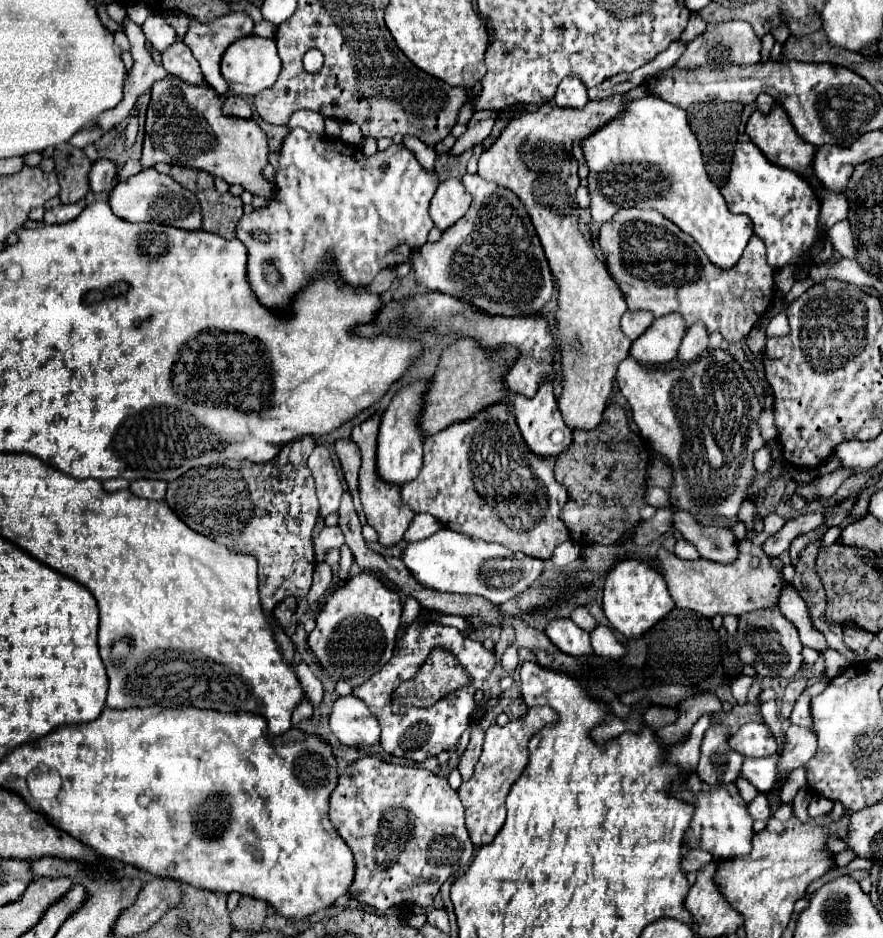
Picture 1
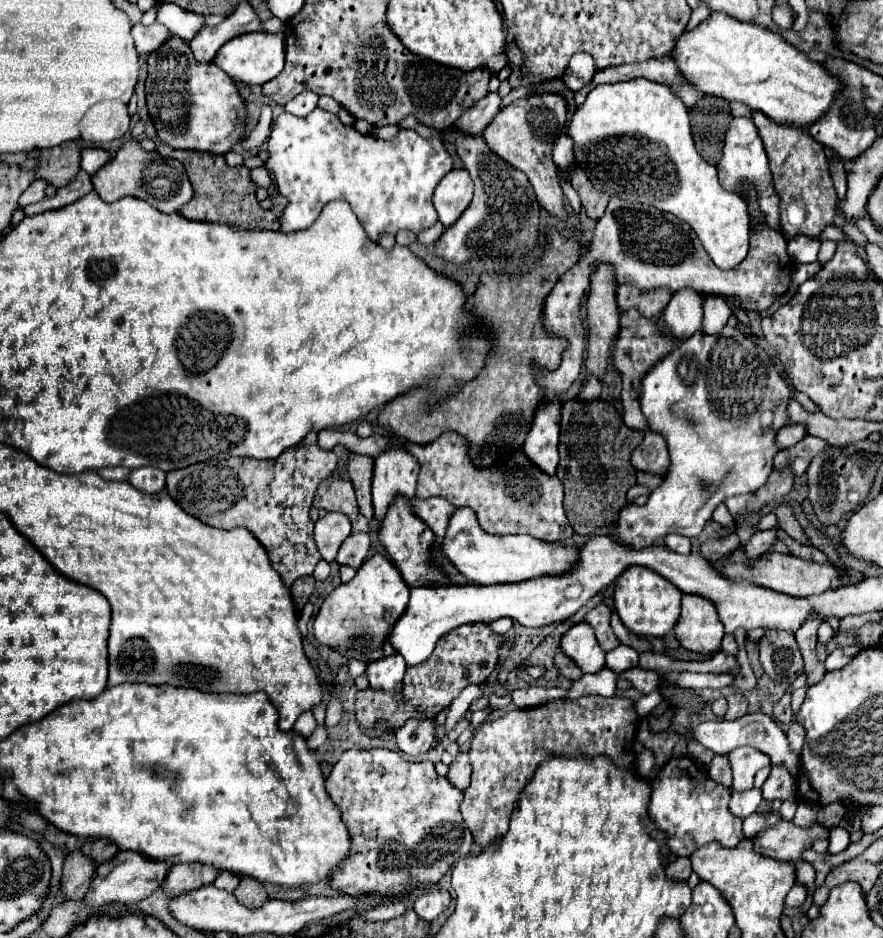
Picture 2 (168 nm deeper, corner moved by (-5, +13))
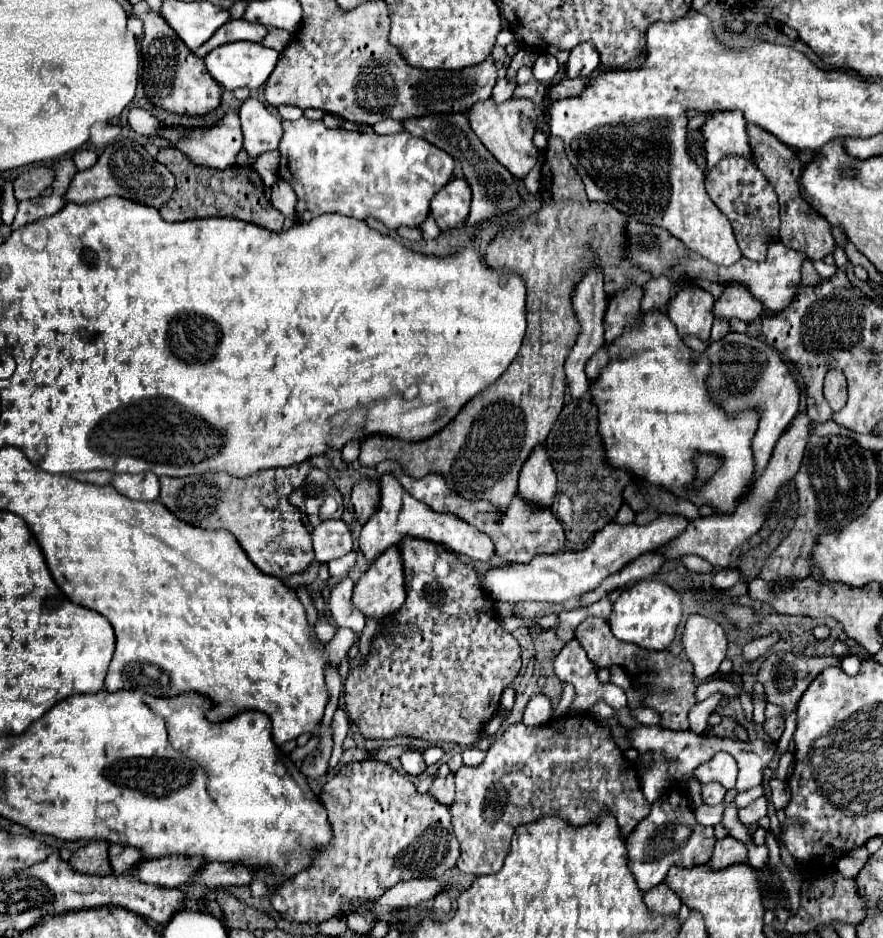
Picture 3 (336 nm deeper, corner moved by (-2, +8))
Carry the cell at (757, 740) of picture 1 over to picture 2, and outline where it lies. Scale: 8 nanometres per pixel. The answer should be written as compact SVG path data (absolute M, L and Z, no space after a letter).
M765 713L745 715L745 717L735 719L735 721L717 719L717 721L705 721L705 723L693 725L689 731L689 739L695 739L697 743L711 749L713 753L729 753L737 747L747 745L747 747L753 747L753 749L765 753L771 759L771 765L783 765L791 775L797 775L797 771L799 771L799 757L793 755L793 751L789 749L789 743L787 743L783 729L777 725L777 721L773 721Z

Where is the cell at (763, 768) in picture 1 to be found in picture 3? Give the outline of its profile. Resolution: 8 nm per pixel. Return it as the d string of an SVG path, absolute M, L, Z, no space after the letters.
M720 752L716 754L712 760L708 760L706 764L698 766L692 776L696 776L702 784L706 782L720 782L724 788L734 788L736 786L736 778L738 778L738 766L736 766L736 760L726 754L726 752Z

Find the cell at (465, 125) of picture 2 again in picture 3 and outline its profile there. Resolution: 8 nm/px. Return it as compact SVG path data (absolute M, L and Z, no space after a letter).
M508 78L498 80L496 86L494 86L494 90L492 90L492 100L494 100L496 104L508 100L508 98L512 96L514 88L516 88L516 80L508 80Z

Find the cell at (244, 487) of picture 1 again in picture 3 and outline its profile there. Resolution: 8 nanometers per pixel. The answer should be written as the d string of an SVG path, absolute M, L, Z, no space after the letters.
M306 460L288 468L270 468L250 474L248 478L232 478L222 472L204 472L186 478L160 478L160 500L180 520L204 528L226 528L242 544L248 558L270 576L280 580L304 572L314 560L312 538L302 524L302 512L288 504L288 494L304 482L312 472L312 464Z

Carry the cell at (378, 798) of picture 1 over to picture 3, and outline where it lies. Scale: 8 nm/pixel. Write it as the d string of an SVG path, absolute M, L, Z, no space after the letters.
M362 760L340 768L322 786L320 800L328 810L334 838L310 870L284 880L272 896L272 908L292 922L340 916L350 904L374 900L398 882L436 878L460 858L450 808L428 792L420 794L412 780L386 762Z

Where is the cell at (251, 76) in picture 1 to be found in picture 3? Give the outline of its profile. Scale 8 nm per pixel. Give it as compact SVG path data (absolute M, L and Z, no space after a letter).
M230 42L224 46L218 46L216 50L212 50L204 62L208 72L212 74L212 78L224 86L226 90L236 90L236 88L260 88L262 84L266 84L268 76L272 74L272 70L276 68L278 62L278 52L262 46L262 44L254 44L254 42Z

